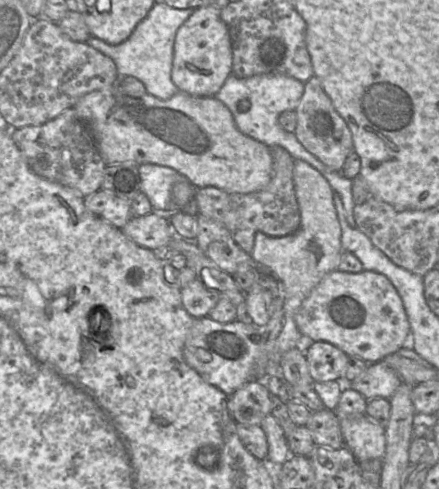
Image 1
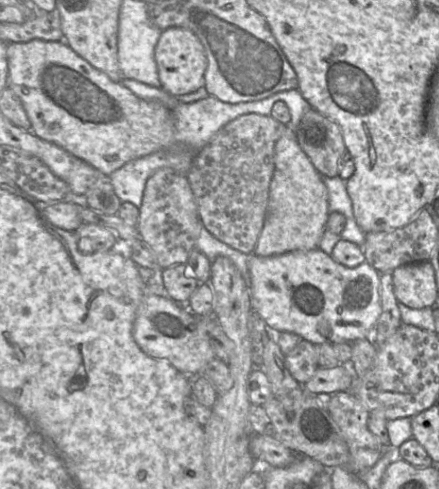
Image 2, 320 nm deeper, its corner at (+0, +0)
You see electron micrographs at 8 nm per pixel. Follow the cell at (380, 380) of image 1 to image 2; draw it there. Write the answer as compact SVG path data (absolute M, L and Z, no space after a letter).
M350 360L335 368L318 367L312 378L303 384L303 388L313 394L350 391L353 379L358 378L353 366Z

